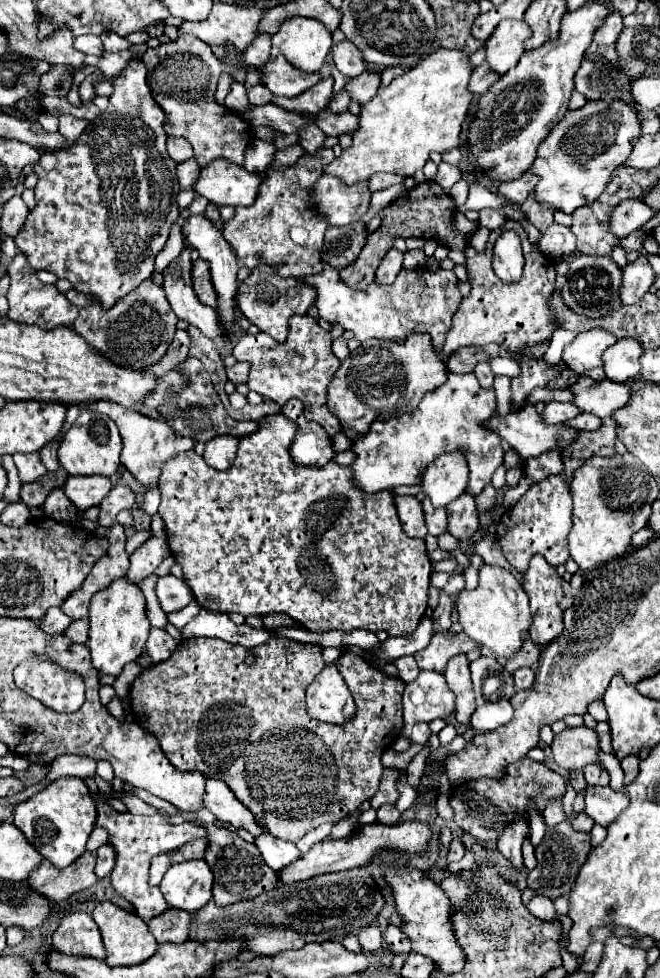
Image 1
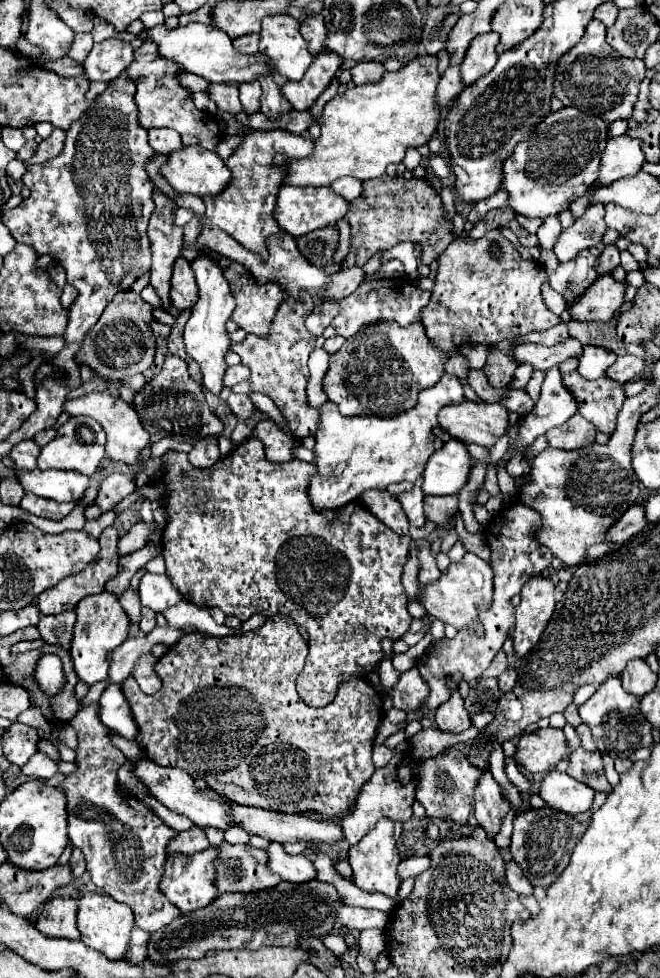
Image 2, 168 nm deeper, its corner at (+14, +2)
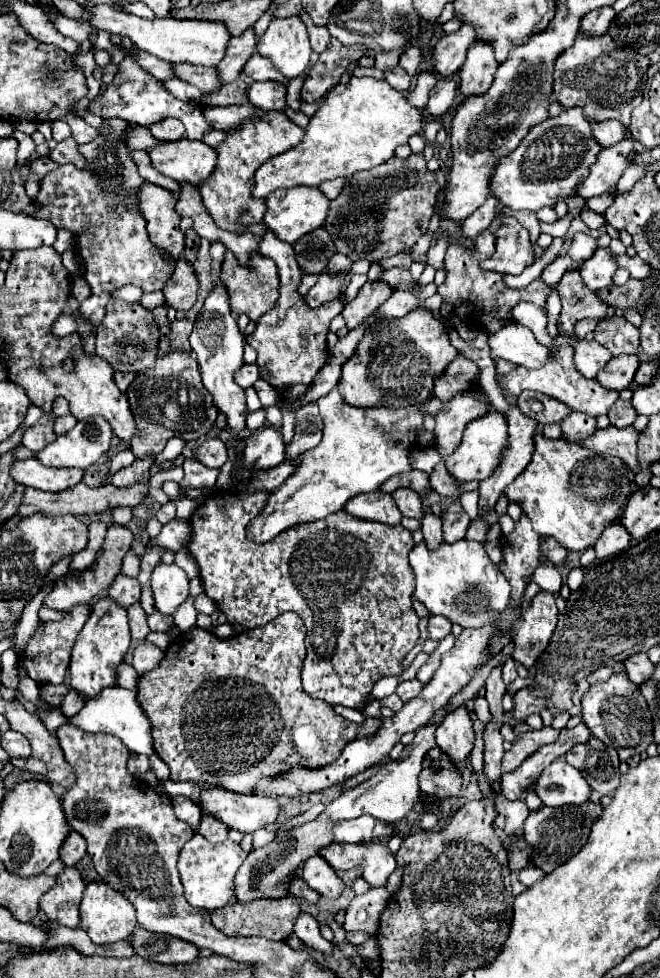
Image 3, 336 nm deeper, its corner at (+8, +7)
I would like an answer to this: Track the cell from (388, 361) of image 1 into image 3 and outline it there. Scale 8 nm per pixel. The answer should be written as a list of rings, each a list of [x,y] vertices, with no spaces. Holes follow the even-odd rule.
[[[418,306],[402,318],[382,320],[366,330],[352,358],[342,364],[338,390],[352,406],[406,408],[432,396],[434,380],[458,356],[448,338],[448,324]]]

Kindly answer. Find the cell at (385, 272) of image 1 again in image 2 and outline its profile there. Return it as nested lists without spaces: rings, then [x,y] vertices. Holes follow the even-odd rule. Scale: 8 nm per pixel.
[[[350,267],[350,269],[342,269],[334,275],[330,275],[330,283],[326,289],[326,297],[348,297],[350,293],[354,293],[358,289],[358,285],[364,281],[366,273],[362,267]]]

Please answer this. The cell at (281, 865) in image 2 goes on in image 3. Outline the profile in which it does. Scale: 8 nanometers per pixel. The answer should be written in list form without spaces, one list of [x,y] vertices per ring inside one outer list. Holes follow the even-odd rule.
[[[310,856],[310,860],[302,864],[302,878],[312,890],[328,898],[338,898],[346,888],[342,878],[336,876],[334,868],[322,856]]]

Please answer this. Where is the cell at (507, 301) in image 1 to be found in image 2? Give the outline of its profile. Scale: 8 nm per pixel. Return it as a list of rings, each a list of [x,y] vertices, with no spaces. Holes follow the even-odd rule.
[[[500,229],[488,231],[480,239],[456,239],[438,257],[436,287],[432,299],[422,313],[428,339],[446,355],[466,343],[498,343],[520,333],[536,331],[534,327],[552,327],[560,321],[542,299],[540,285],[546,279],[546,271],[538,261],[526,261],[516,247],[500,233]],[[498,243],[502,249],[500,259],[488,259],[486,245]]]

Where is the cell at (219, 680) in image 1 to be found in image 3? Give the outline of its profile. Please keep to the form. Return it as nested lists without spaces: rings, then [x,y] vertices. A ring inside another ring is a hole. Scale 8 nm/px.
[[[284,612],[282,616],[274,618],[272,622],[268,622],[264,628],[254,628],[254,630],[244,630],[232,638],[218,638],[216,634],[212,634],[210,630],[198,628],[194,626],[188,632],[182,632],[178,638],[174,638],[162,658],[162,662],[158,664],[156,670],[144,674],[138,680],[138,702],[142,706],[142,710],[146,712],[150,724],[152,724],[152,738],[154,738],[154,750],[156,754],[168,764],[170,768],[170,780],[180,782],[180,780],[192,780],[196,784],[212,784],[212,786],[222,786],[230,792],[240,792],[240,794],[252,794],[256,782],[262,776],[274,776],[278,772],[282,772],[284,768],[292,768],[292,766],[306,766],[306,768],[320,768],[324,764],[332,764],[342,748],[356,740],[356,736],[370,736],[378,730],[380,720],[376,718],[366,718],[364,724],[354,724],[344,720],[342,716],[338,716],[330,704],[320,702],[310,698],[300,684],[300,670],[302,670],[302,662],[306,658],[306,646],[304,646],[304,638],[306,638],[306,628],[302,624],[302,620],[294,614],[294,612]]]

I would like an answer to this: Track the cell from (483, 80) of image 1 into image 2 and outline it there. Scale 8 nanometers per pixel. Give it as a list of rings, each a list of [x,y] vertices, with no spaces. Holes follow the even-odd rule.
[[[450,65],[440,83],[438,83],[438,91],[436,91],[436,101],[440,107],[446,107],[450,101],[454,101],[464,89],[464,83],[460,81],[460,67],[458,65]]]

